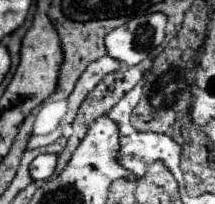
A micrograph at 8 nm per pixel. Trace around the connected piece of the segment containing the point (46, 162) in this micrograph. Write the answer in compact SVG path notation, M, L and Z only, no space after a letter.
M43 153L43 155L39 155L39 157L31 163L29 173L31 173L31 177L33 177L35 181L39 181L39 179L49 179L49 177L53 175L53 171L55 171L55 165L57 165L57 155L53 155L53 153Z

